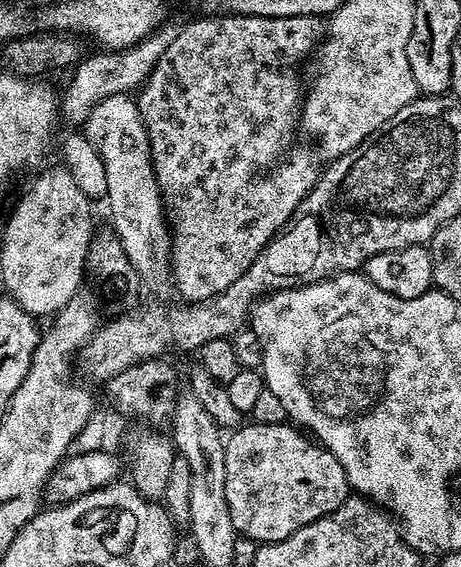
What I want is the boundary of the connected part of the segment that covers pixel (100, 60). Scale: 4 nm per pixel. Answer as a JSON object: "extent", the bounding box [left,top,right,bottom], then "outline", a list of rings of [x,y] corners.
{"extent":[63,24,178,124],"outline":[[[165,24],[160,27],[149,38],[145,38],[137,46],[132,46],[126,50],[108,50],[106,52],[96,52],[90,56],[82,57],[76,66],[72,67],[71,75],[73,79],[69,82],[69,87],[63,94],[63,102],[71,108],[71,114],[77,124],[84,123],[85,118],[103,100],[116,94],[129,94],[136,91],[144,83],[149,74],[155,68],[159,56],[167,52],[171,40],[175,40],[178,32],[176,25]]]}

